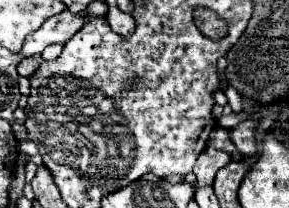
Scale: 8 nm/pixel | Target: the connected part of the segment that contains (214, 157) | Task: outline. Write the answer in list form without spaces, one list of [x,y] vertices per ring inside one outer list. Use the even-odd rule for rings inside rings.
[[[205,147],[203,153],[199,155],[195,167],[193,167],[193,173],[195,173],[195,183],[193,187],[199,189],[199,187],[205,187],[205,185],[213,185],[213,179],[215,179],[215,173],[225,167],[227,163],[231,161],[231,155],[221,151],[221,149],[213,149],[213,147]]]

